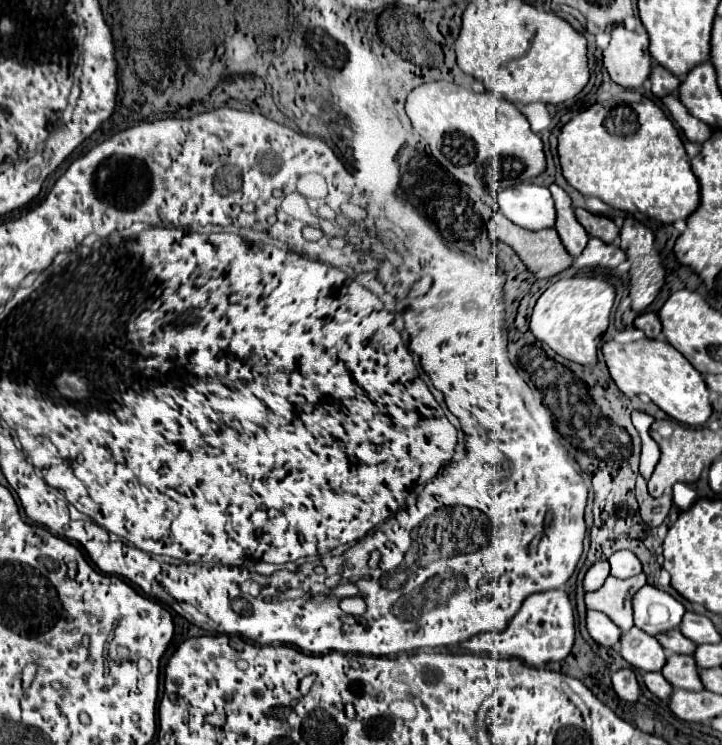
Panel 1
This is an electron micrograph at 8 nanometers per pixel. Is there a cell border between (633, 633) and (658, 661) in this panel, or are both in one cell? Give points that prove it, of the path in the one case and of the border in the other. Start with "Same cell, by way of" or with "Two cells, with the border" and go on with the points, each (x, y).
Same cell, by way of (648, 642)

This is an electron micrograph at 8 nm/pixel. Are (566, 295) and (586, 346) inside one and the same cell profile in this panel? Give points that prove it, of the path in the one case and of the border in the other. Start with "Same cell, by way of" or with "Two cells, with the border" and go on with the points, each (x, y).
Same cell, by way of (560, 326), (586, 345)

